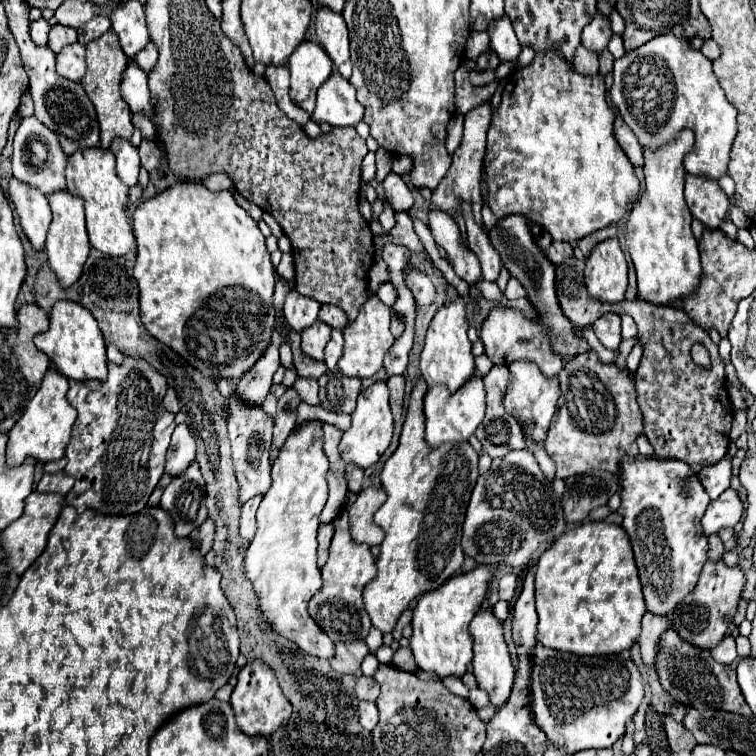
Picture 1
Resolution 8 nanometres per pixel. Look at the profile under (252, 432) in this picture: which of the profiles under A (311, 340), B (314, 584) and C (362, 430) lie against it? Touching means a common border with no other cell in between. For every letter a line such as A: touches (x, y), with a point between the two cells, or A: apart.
A: apart
B: touches (271, 480)
C: apart

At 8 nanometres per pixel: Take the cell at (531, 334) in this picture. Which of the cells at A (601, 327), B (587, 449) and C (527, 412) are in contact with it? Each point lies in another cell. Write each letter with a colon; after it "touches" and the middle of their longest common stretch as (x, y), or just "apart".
A: apart
B: touches (561, 369)
C: touches (536, 364)

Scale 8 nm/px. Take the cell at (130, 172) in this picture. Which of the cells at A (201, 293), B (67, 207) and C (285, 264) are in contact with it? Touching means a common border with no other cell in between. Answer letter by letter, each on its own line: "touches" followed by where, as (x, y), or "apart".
A: apart
B: apart
C: apart

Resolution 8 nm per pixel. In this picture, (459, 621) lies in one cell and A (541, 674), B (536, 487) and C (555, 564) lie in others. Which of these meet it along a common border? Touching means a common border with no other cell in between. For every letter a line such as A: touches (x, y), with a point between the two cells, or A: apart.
A: apart
B: touches (489, 564)
C: apart

